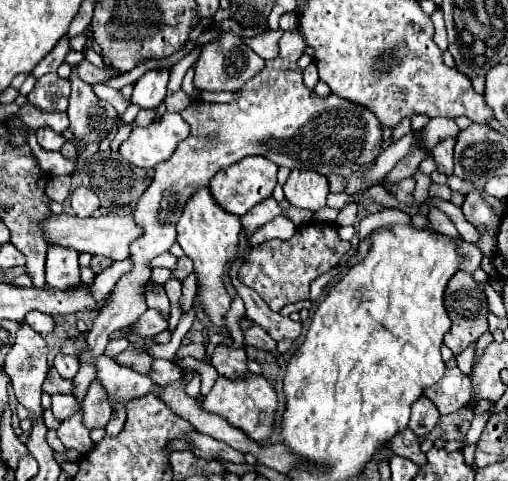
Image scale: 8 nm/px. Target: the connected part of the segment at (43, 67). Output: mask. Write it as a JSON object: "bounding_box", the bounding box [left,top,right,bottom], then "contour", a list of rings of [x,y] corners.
{"bounding_box":[32,33,70,79],"contour":[[[68,33],[56,43],[56,47],[34,67],[34,71],[32,71],[32,75],[38,79],[38,77],[42,77],[42,75],[46,75],[46,73],[54,73],[62,63],[64,63],[64,57],[66,57],[66,53],[70,51],[70,47],[68,47]]]}

